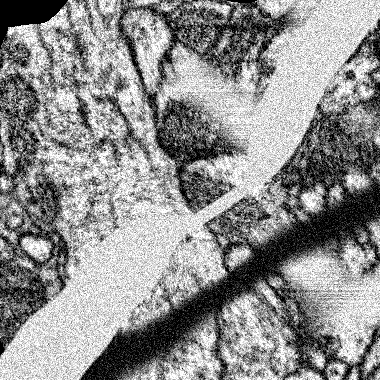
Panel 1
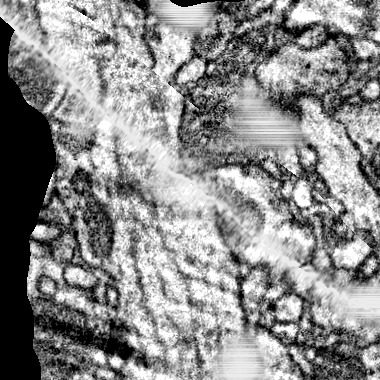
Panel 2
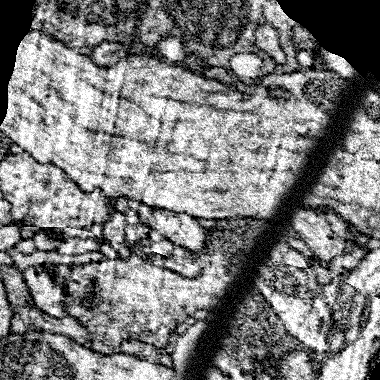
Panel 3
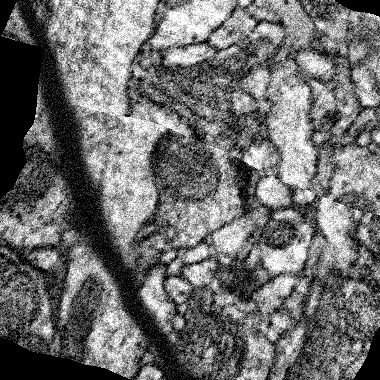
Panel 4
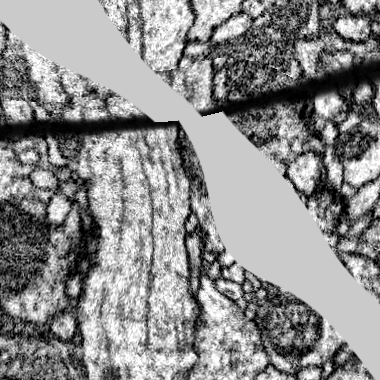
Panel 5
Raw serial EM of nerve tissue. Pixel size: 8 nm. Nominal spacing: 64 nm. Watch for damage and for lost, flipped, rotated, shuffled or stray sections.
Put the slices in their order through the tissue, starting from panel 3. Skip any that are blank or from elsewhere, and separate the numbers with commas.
3, 1, 2, 5, 4

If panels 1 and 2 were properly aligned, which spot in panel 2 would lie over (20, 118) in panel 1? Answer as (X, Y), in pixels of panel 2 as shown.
(76, 155)

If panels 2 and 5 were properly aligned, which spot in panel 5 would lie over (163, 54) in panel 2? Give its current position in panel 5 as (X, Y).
(204, 13)

